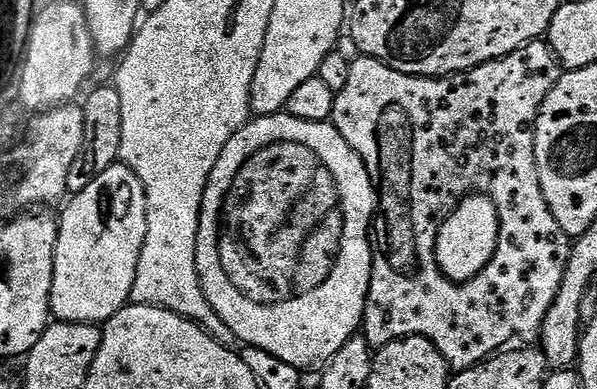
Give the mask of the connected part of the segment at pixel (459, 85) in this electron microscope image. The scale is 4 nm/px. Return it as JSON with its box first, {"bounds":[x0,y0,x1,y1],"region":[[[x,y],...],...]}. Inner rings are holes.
{"bounds":[330,40,573,371],"region":[[[547,40],[531,41],[530,44],[515,49],[513,53],[500,57],[497,61],[487,61],[478,67],[468,69],[465,73],[453,73],[451,77],[411,77],[408,73],[394,71],[389,65],[373,57],[360,55],[357,58],[352,61],[346,87],[342,87],[342,91],[336,95],[330,120],[332,126],[342,135],[342,139],[346,139],[346,143],[350,143],[350,147],[362,159],[378,194],[378,208],[374,218],[372,278],[368,284],[368,298],[364,308],[363,337],[373,347],[383,347],[389,345],[391,341],[400,341],[403,337],[425,337],[430,343],[434,343],[434,347],[452,371],[473,369],[481,361],[488,360],[505,347],[511,345],[524,347],[535,342],[539,338],[540,328],[544,325],[546,311],[554,307],[554,299],[558,295],[558,287],[562,287],[562,275],[566,275],[566,263],[570,259],[573,247],[573,242],[558,227],[558,219],[550,215],[546,195],[542,195],[542,183],[538,179],[538,163],[534,151],[536,120],[540,108],[546,95],[550,95],[550,91],[558,83],[562,72],[562,66],[552,54]],[[474,193],[483,193],[494,203],[500,220],[500,238],[496,253],[490,259],[488,266],[474,279],[457,283],[451,281],[438,267],[436,240],[444,220],[459,207],[465,197],[471,197]]]}

